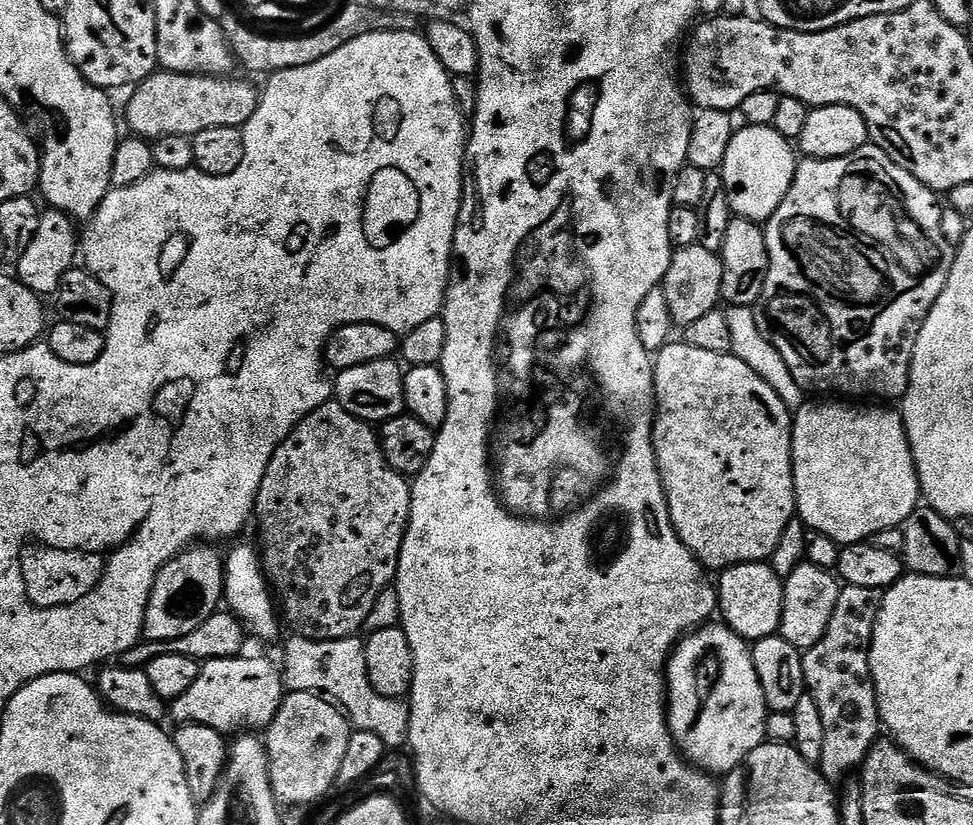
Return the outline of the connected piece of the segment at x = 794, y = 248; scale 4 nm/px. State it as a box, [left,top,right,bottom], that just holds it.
[754,142,950,401]

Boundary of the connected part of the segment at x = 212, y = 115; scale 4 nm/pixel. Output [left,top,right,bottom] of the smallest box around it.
[128,71,258,142]

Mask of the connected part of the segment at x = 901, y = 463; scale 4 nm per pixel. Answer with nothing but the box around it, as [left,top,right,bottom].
[792,402,922,546]

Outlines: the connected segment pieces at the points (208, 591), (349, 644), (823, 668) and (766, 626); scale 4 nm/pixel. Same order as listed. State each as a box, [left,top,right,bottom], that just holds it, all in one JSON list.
[[143,542,225,642],[282,634,379,706],[803,584,882,782],[718,560,784,642]]

